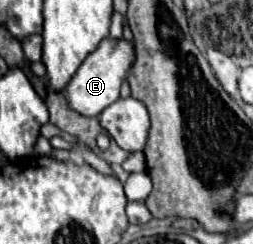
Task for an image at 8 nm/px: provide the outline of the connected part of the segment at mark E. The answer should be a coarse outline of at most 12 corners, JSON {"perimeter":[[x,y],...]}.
{"perimeter":[[109,37],[63,91],[69,107],[99,115],[119,99],[133,43]]}

